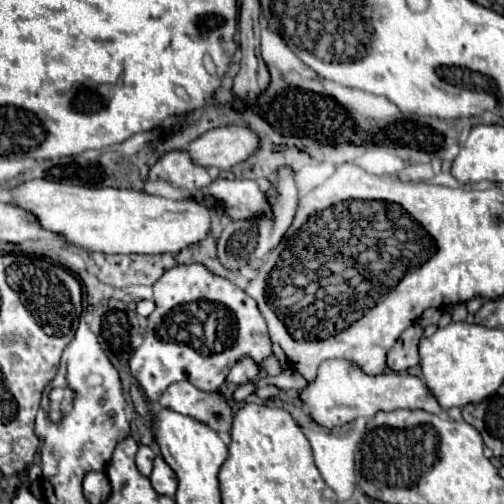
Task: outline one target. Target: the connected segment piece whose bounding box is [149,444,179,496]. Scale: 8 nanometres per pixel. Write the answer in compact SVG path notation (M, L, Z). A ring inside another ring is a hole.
M153 444L153 450L155 450L157 456L155 456L153 472L151 472L151 476L149 476L151 486L153 486L155 492L161 494L161 496L175 496L177 486L179 486L179 484L177 484L177 476L175 476L175 472L171 470L171 466L165 462L165 458L161 456L157 444Z

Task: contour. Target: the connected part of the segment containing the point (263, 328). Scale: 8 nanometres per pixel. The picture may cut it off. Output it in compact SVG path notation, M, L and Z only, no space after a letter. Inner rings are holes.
M179 264L167 270L155 284L155 310L147 316L147 326L143 330L143 344L131 358L131 374L137 378L141 390L147 394L149 402L157 402L159 396L173 384L187 380L201 390L217 390L229 368L243 356L251 356L257 362L271 354L271 338L263 314L257 302L247 296L239 286L213 274L203 264Z

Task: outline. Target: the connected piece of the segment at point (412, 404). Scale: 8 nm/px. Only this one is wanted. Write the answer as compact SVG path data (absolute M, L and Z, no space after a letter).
M325 360L321 362L317 376L299 392L301 402L309 408L309 416L315 424L323 428L339 428L349 422L355 422L359 416L375 416L377 412L393 412L399 408L419 408L431 414L443 412L443 408L435 402L425 382L411 374L377 374L369 376L361 370L361 366L349 360Z

